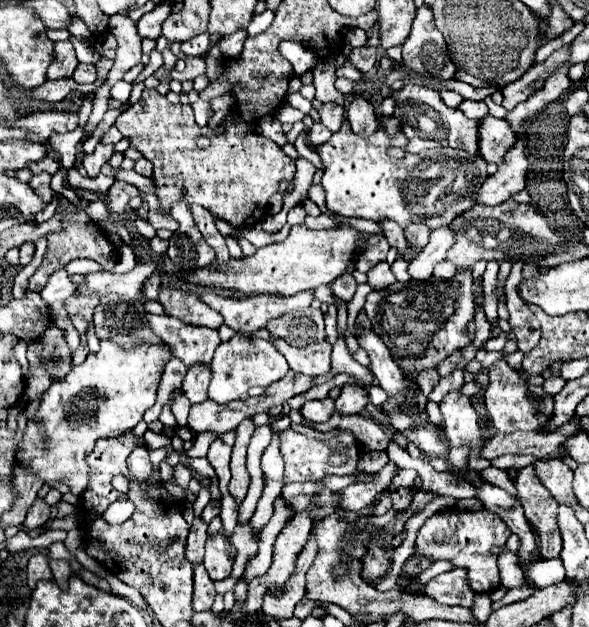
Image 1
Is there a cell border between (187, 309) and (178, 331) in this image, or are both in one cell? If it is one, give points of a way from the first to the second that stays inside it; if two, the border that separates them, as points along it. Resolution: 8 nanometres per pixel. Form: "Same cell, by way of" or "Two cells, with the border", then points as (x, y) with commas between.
Two cells, with the border (166, 314), (168, 314), (168, 316), (179, 318), (180, 320), (186, 322), (186, 324), (193, 324), (194, 326), (218, 329)

